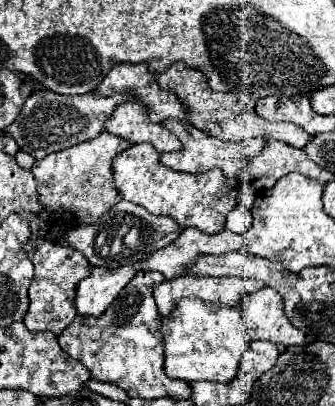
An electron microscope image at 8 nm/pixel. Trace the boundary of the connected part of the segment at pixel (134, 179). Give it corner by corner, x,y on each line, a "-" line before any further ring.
151,143
131,145
121,155
115,157
115,161
113,161
115,185
123,193
123,199
127,199
127,201
131,201
131,203
135,203
139,207
145,207
153,215
171,217
173,221
177,221
179,229
195,227
195,229
201,229
205,233
223,231
225,229
225,217
237,203
239,181
233,181
233,179
225,177
219,169
211,169
211,171
205,171
205,173
179,173
179,171
173,171
173,169
161,165
159,157
161,157
161,153

